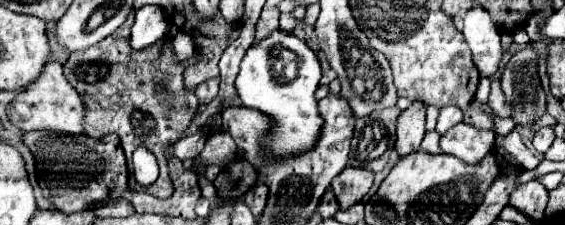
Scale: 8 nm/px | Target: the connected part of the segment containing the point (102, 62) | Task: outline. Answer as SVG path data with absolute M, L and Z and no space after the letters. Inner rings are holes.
M133 16L115 30L111 36L101 40L99 44L73 52L65 64L65 76L77 88L77 92L83 96L87 104L87 128L85 134L91 138L97 136L107 136L107 134L119 134L121 146L127 154L127 164L129 164L129 184L131 188L139 190L151 190L159 198L171 196L169 192L169 168L167 168L167 156L165 150L193 124L197 110L199 110L199 98L195 98L193 92L187 92L183 88L183 78L181 72L195 64L201 54L195 52L189 60L177 62L175 54L171 52L171 44L167 42L157 42L149 48L135 50L131 46L131 26L133 26ZM159 82L165 82L167 90L175 94L175 100L171 102L159 102L153 86ZM137 146L149 148L161 166L159 178L151 186L133 186L133 168L131 168L131 154Z

